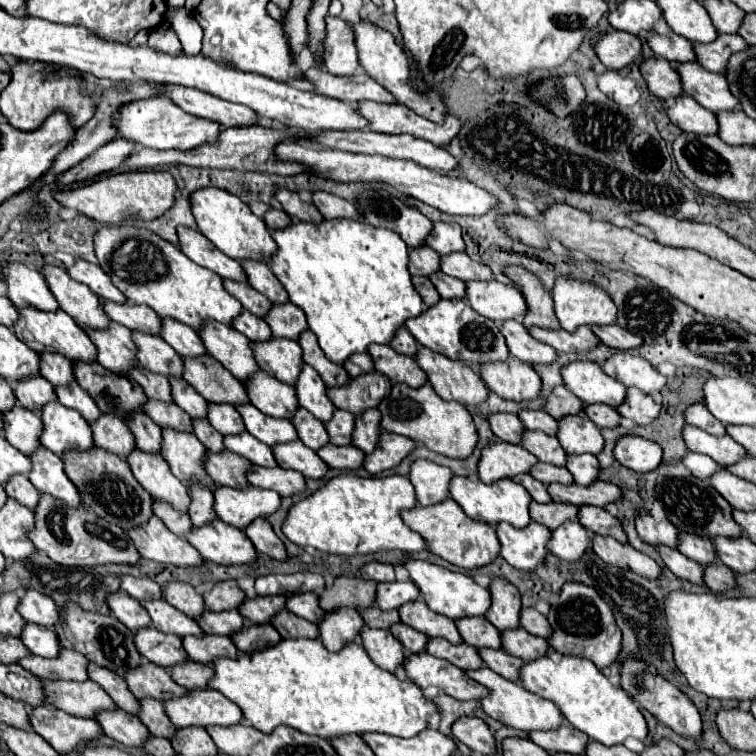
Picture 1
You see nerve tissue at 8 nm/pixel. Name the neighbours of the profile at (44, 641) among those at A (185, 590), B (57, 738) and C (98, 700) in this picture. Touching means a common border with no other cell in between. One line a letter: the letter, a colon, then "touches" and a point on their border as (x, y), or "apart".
A: apart
B: apart
C: apart

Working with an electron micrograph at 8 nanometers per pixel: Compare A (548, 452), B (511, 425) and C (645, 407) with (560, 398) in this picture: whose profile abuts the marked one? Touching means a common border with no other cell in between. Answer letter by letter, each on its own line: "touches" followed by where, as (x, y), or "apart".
A: apart
B: apart
C: apart

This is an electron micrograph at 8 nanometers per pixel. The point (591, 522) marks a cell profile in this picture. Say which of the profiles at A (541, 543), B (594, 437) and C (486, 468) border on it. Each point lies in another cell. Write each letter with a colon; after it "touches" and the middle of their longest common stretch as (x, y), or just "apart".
A: apart
B: apart
C: apart

